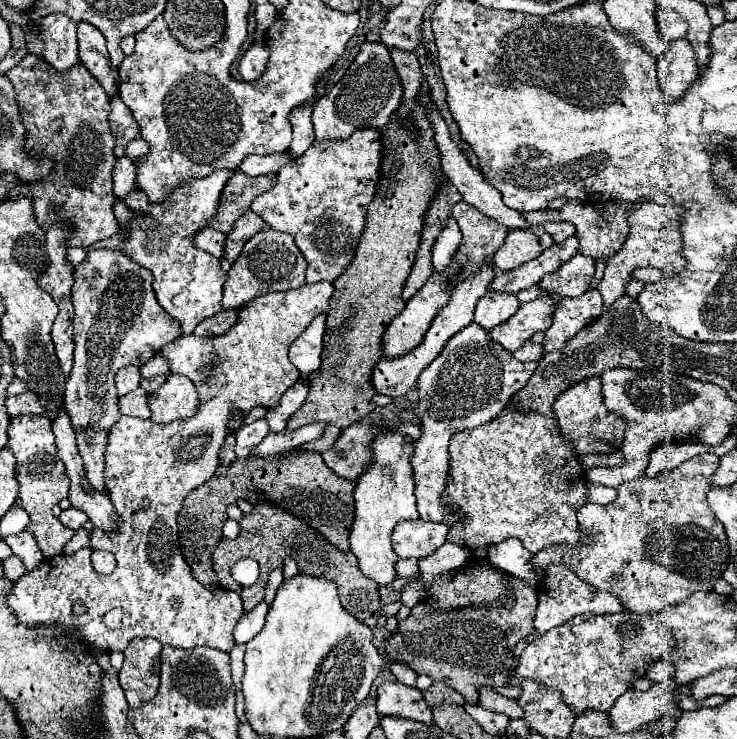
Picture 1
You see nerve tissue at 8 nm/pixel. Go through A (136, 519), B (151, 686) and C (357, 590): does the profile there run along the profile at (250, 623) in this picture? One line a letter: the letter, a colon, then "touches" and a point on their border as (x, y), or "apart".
A: touches (235, 627)
B: apart
C: touches (253, 607)

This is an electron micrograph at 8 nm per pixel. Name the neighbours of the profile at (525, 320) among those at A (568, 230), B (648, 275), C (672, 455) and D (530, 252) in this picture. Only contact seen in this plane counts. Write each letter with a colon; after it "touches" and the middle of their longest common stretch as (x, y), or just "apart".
A: apart
B: apart
C: apart
D: apart

